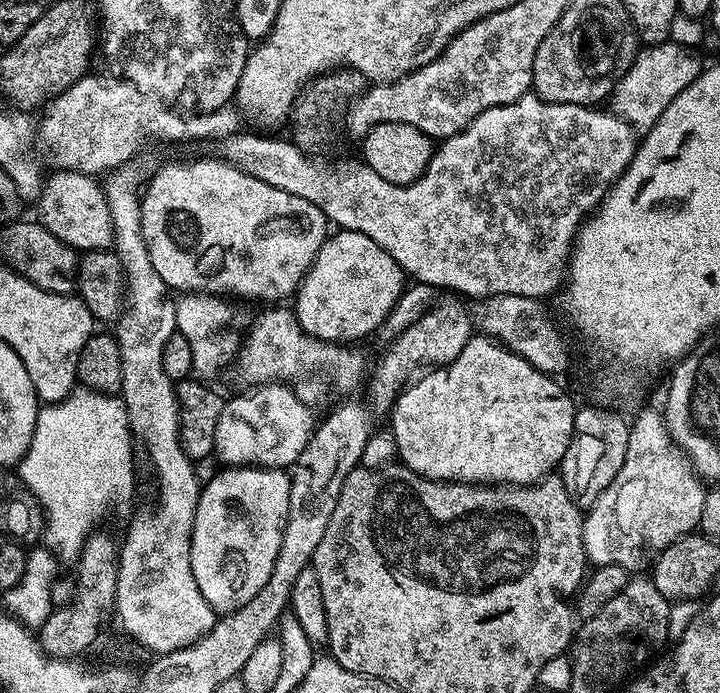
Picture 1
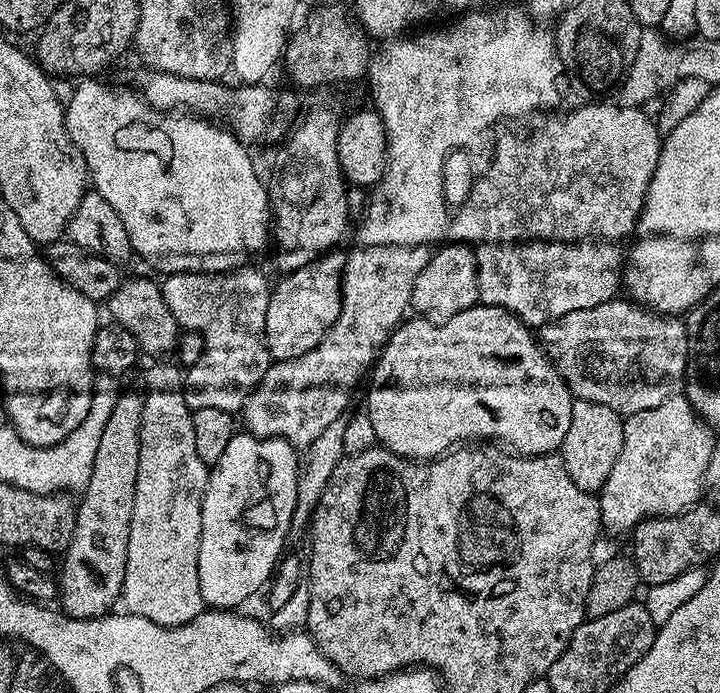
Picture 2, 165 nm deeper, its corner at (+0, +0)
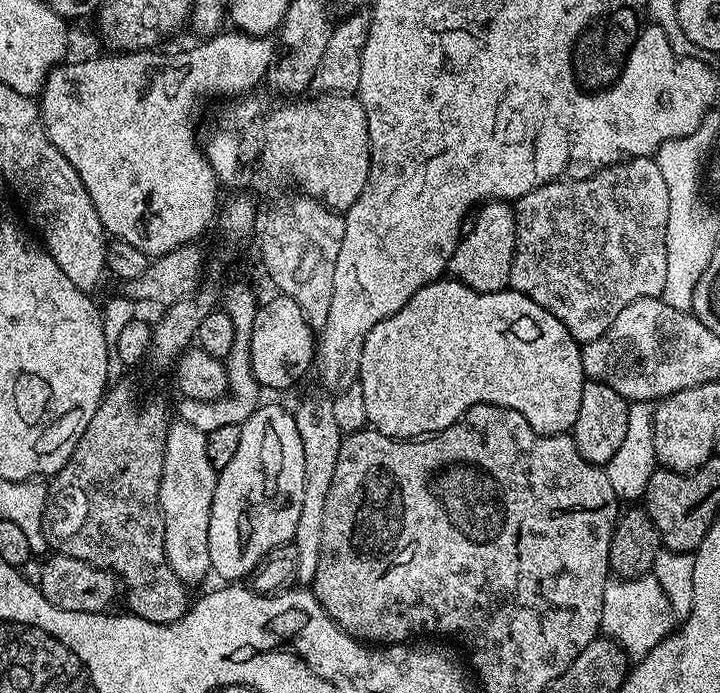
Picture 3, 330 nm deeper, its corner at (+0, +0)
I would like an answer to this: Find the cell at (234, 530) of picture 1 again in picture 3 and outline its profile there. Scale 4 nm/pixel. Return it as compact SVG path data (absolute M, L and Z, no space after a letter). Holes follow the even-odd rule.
M261 403L240 425L242 438L234 458L216 477L214 502L210 510L208 531L208 553L211 571L217 572L224 582L240 582L251 577L261 562L278 546L289 543L298 526L298 514L302 511L302 482L306 470L302 463L302 438L298 434L296 417L280 404Z

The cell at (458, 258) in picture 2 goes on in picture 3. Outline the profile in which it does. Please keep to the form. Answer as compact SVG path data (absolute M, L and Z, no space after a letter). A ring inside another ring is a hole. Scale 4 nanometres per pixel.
M489 200L481 203L479 207L475 209L474 215L471 217L466 231L461 235L458 246L450 258L448 272L450 273L451 279L462 281L467 288L473 288L479 292L505 291L512 282L512 263L514 262L515 249L516 213L513 205L503 200Z

